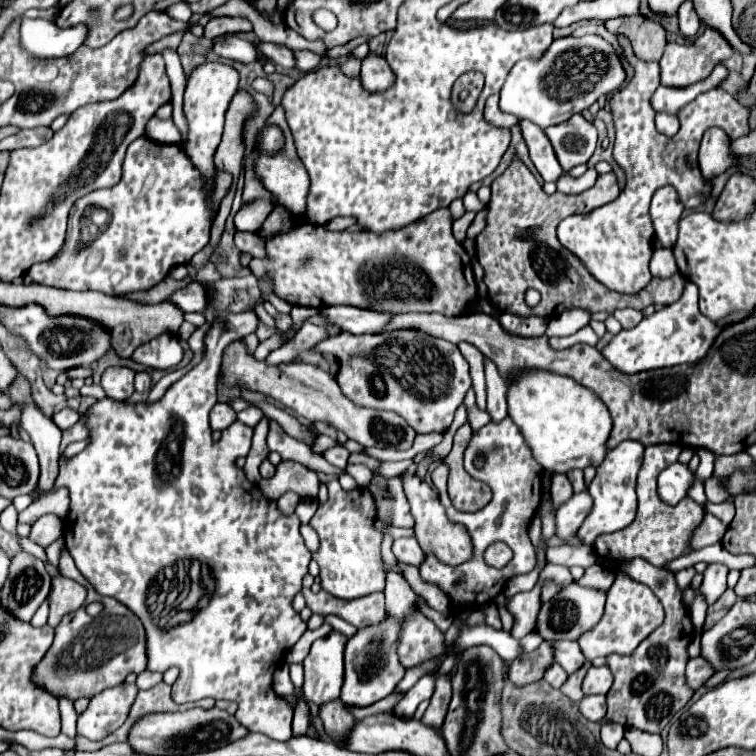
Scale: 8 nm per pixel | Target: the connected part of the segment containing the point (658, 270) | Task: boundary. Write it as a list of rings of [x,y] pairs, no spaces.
[[[657,248],[651,258],[651,274],[659,278],[669,278],[677,274],[677,264],[673,258],[673,252],[667,248]]]

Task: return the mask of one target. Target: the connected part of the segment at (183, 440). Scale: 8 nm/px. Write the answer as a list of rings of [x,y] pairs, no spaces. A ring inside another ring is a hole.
[[[253,310],[245,312],[245,314],[233,314],[233,312],[217,312],[217,318],[211,322],[211,328],[205,332],[203,344],[205,344],[205,356],[199,364],[195,364],[181,380],[177,380],[167,392],[165,396],[155,402],[155,404],[127,404],[127,402],[117,402],[117,400],[109,400],[103,398],[97,404],[93,404],[87,410],[87,426],[91,428],[91,444],[77,454],[71,460],[61,458],[61,472],[57,476],[53,490],[48,494],[52,494],[59,489],[59,486],[67,486],[71,492],[71,510],[65,522],[65,544],[75,560],[77,570],[85,576],[85,580],[95,588],[95,592],[99,592],[101,596],[111,596],[115,600],[119,600],[121,604],[125,604],[143,624],[145,628],[145,642],[147,642],[147,668],[151,672],[165,672],[171,666],[179,668],[179,678],[173,686],[173,700],[177,704],[181,702],[195,702],[201,698],[215,698],[215,700],[233,700],[239,704],[239,710],[235,712],[235,718],[239,724],[243,724],[249,732],[259,732],[269,736],[271,740],[277,742],[287,742],[291,738],[291,720],[293,720],[293,712],[289,712],[289,708],[285,708],[281,696],[277,696],[273,692],[271,686],[271,678],[275,672],[275,666],[279,664],[279,660],[283,660],[283,654],[297,642],[297,638],[305,632],[305,622],[301,620],[299,612],[293,610],[291,602],[295,598],[295,594],[301,590],[301,580],[307,574],[307,566],[311,562],[311,552],[307,550],[307,546],[303,544],[303,538],[299,534],[299,518],[295,514],[285,516],[279,512],[277,502],[267,500],[259,486],[249,482],[243,474],[241,468],[237,468],[235,460],[241,456],[247,456],[249,448],[251,448],[251,436],[253,430],[249,430],[245,424],[235,421],[224,432],[222,432],[221,440],[213,442],[211,440],[211,426],[209,426],[209,410],[217,403],[217,372],[219,372],[219,364],[221,364],[221,352],[225,350],[225,346],[237,338],[237,336],[247,336],[251,332],[255,332],[257,328],[257,316]],[[173,560],[205,560],[205,564],[209,564],[209,568],[213,568],[213,578],[217,580],[217,588],[213,590],[213,596],[209,598],[209,604],[197,612],[197,616],[193,616],[191,622],[179,624],[177,628],[171,628],[169,632],[161,632],[161,628],[157,628],[157,623],[151,617],[146,600],[148,597],[148,586],[157,577],[157,572],[161,572],[161,568],[171,566]]]

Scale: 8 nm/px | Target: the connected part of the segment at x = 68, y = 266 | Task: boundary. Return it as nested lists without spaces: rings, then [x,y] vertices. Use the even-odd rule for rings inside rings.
[[[137,138],[127,148],[121,184],[115,188],[91,192],[77,200],[77,204],[73,204],[73,212],[69,214],[67,238],[59,254],[47,262],[33,264],[27,274],[33,282],[43,286],[79,292],[97,290],[107,296],[149,290],[159,284],[175,266],[187,264],[199,250],[209,244],[209,216],[213,216],[213,208],[205,204],[205,184],[201,184],[197,168],[185,160],[181,146],[157,144],[147,138]],[[99,210],[105,212],[105,228],[91,220],[91,214]]]

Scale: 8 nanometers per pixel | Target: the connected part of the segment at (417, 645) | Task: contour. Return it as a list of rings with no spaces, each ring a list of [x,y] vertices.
[[[387,572],[385,602],[387,602],[387,614],[401,622],[399,640],[397,640],[397,656],[399,656],[399,662],[405,670],[421,666],[421,664],[445,654],[445,634],[415,608],[417,596],[413,594],[409,582],[403,576],[399,576],[397,572]]]

